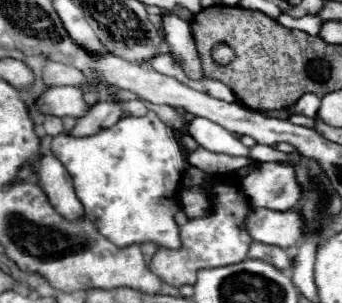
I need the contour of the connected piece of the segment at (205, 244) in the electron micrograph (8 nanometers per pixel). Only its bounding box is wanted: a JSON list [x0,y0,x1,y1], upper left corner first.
[149,175,251,287]

